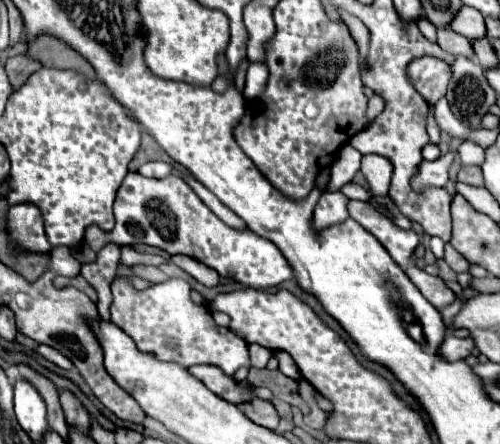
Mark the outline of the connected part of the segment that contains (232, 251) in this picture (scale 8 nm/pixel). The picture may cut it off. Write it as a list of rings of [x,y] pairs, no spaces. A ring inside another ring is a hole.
[[[130,171],[118,191],[114,217],[114,231],[104,235],[104,239],[110,239],[110,243],[150,245],[170,255],[186,255],[212,267],[220,277],[232,277],[238,283],[254,289],[276,287],[282,281],[292,279],[288,261],[278,247],[272,245],[272,241],[258,237],[250,229],[236,231],[224,225],[178,175],[148,179]]]

